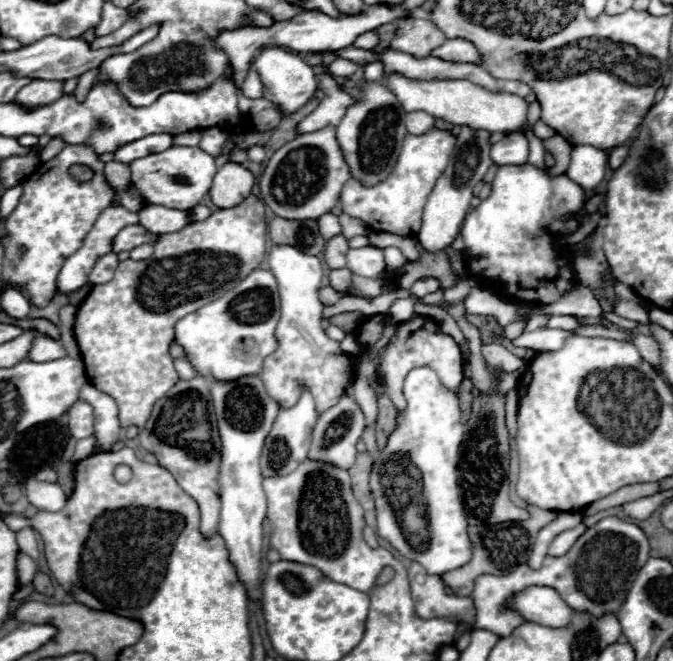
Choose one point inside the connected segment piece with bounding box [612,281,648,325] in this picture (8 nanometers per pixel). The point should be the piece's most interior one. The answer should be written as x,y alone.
628,304

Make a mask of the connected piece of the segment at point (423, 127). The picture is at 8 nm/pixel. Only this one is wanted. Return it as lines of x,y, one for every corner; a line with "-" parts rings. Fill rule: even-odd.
414,111
414,113
406,115
406,129
412,135
428,133
432,127
434,127
434,119
424,111

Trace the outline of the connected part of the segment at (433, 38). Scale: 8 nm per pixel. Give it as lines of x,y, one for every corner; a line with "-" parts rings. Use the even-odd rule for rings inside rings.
408,17
396,23
396,35
390,47
402,53
412,53
414,57
428,57
432,49
440,47
444,41
444,33
440,33
430,19

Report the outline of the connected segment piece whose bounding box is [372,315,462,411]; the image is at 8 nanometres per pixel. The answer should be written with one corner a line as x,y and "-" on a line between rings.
412,315
410,321
406,321
404,325
398,325
396,335
390,339
388,347
380,353
380,359
376,365
376,377
372,381
376,393
386,393
392,399
392,403
396,405
396,409
402,411
406,407
406,401
402,395
402,381
412,367
420,367
420,365
430,365
434,371
438,371
444,387
448,387
452,391
460,391
462,353
460,353
458,343
452,337
444,335
432,319

